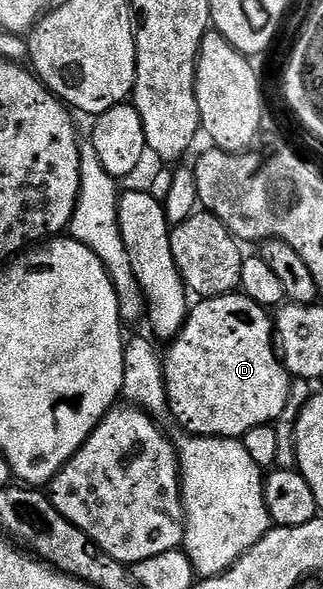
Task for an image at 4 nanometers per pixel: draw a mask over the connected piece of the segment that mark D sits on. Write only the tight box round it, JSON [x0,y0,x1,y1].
[162,293,292,439]

